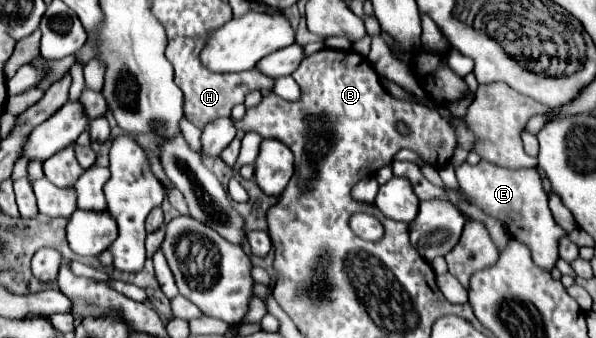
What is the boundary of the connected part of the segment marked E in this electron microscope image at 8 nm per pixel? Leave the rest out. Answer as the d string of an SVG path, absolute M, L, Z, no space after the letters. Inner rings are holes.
M481 160L477 166L471 166L467 162L455 166L455 176L457 176L459 188L473 200L475 206L495 216L497 220L501 220L515 240L531 248L531 256L537 266L545 270L553 270L559 258L557 244L559 244L559 238L565 236L565 232L553 220L553 214L547 206L547 194L543 190L537 168L509 170L509 168L495 166L487 160Z

